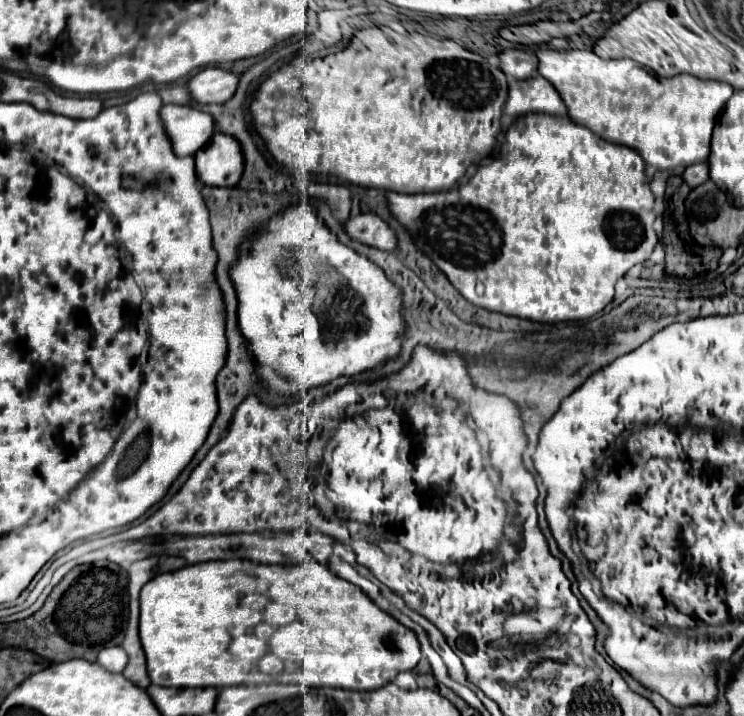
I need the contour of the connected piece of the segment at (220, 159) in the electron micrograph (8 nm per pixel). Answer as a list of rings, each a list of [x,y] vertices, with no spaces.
[[[216,132],[194,158],[196,174],[208,186],[236,186],[244,172],[242,146],[230,134]]]

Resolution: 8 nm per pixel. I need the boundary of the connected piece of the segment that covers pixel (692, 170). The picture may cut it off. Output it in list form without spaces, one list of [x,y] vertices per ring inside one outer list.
[[[700,162],[700,164],[692,164],[684,170],[684,180],[688,182],[690,188],[696,188],[700,186],[702,182],[706,182],[710,176],[708,176],[708,164],[706,162]]]

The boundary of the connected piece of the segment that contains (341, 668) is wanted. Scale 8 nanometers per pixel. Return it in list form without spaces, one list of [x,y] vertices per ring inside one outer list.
[[[314,558],[304,560],[296,566],[280,566],[280,564],[258,564],[252,560],[216,560],[216,562],[204,562],[204,564],[192,564],[184,566],[174,572],[160,574],[158,578],[150,580],[140,594],[140,640],[146,652],[148,660],[148,674],[152,678],[152,684],[158,686],[174,686],[174,688],[186,688],[186,686],[242,686],[242,684],[254,684],[254,676],[262,676],[262,682],[282,682],[282,684],[300,684],[300,686],[334,686],[334,688],[346,688],[346,690],[376,690],[388,682],[394,682],[398,672],[412,670],[420,658],[420,642],[416,634],[400,624],[396,618],[380,610],[358,586],[338,578],[326,564],[316,562]]]

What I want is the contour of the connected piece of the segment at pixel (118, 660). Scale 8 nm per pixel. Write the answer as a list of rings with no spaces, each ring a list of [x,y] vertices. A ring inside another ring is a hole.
[[[112,646],[112,648],[104,648],[98,654],[98,664],[104,666],[110,672],[122,672],[124,666],[128,662],[128,654],[122,646]]]

